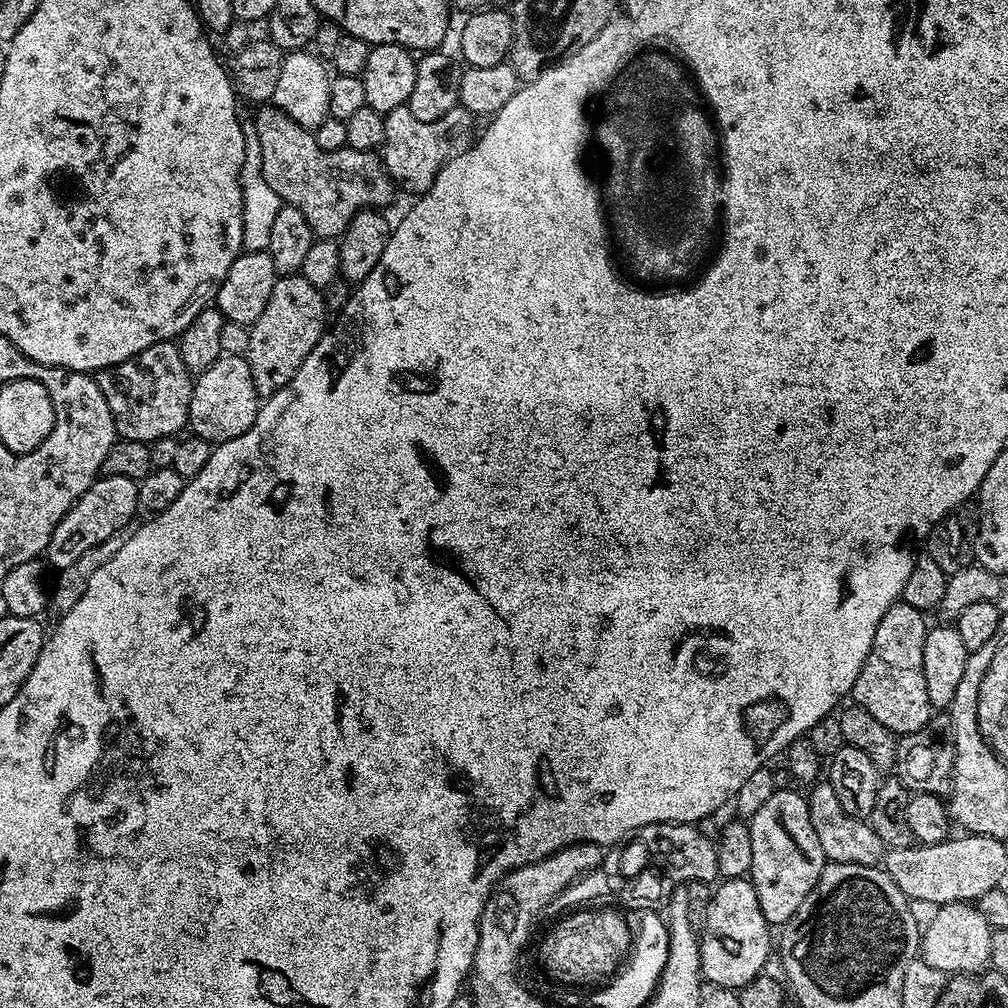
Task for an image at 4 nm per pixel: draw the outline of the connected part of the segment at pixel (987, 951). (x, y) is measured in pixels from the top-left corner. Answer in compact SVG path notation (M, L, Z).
M975 903L939 905L934 920L922 928L919 959L946 974L971 974L987 969L992 958L993 931Z

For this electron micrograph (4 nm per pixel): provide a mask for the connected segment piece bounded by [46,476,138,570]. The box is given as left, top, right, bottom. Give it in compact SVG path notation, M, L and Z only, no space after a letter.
M100 476L82 494L74 507L58 522L54 534L48 543L46 560L53 569L59 570L70 566L70 562L78 562L90 546L98 546L98 542L106 542L106 538L117 535L138 512L138 484L130 478L117 476Z

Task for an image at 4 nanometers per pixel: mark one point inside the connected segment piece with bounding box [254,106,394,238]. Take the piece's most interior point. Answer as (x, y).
(330, 187)

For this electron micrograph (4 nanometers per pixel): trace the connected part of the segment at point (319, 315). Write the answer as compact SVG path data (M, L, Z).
M299 274L277 275L274 290L270 290L270 302L266 302L266 310L262 310L262 315L248 330L250 350L246 359L257 396L267 398L288 387L294 374L298 374L302 362L306 362L310 350L314 350L324 336L328 319L330 313L324 305L321 289L310 286L310 282L306 282L306 278Z

